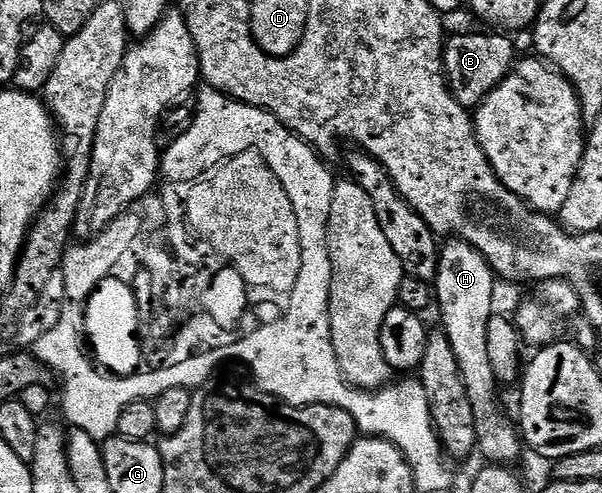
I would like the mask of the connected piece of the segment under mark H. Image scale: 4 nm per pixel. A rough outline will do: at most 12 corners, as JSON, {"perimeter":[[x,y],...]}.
{"perimeter":[[468,242],[441,246],[432,288],[476,415],[476,449],[524,453],[488,359],[494,270]]}

